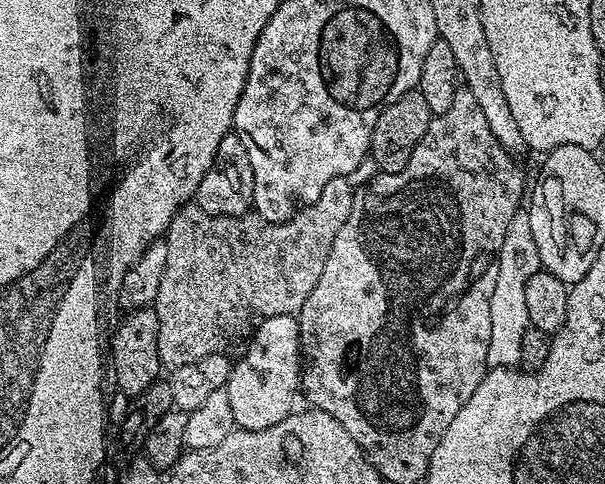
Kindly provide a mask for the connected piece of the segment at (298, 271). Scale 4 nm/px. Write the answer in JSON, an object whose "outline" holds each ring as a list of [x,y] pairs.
{"outline":[[[346,176],[335,177],[331,181],[327,181],[323,193],[319,193],[319,201],[302,206],[296,215],[282,223],[272,223],[266,219],[260,219],[255,213],[214,215],[206,208],[205,212],[203,208],[193,207],[194,205],[180,207],[173,220],[169,222],[169,230],[163,236],[163,242],[167,249],[166,267],[163,269],[162,280],[159,281],[157,298],[151,304],[152,310],[156,311],[159,317],[159,357],[162,368],[182,367],[191,361],[199,361],[199,357],[228,352],[230,350],[228,347],[233,347],[236,343],[241,342],[244,344],[257,327],[263,325],[268,318],[280,315],[296,316],[300,312],[303,301],[307,301],[307,297],[311,297],[311,289],[315,289],[315,281],[319,281],[319,276],[323,273],[323,265],[327,265],[327,253],[331,253],[331,245],[335,245],[335,237],[339,237],[339,229],[343,229],[347,217],[351,217],[354,194],[354,184],[350,183]]]}

